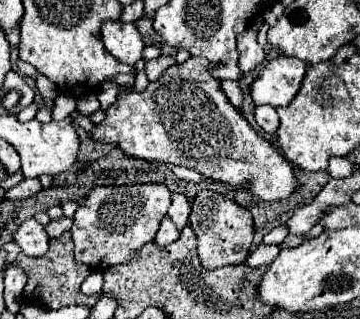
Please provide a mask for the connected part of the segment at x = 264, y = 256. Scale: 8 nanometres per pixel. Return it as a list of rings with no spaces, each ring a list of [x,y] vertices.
[[[261,244],[255,252],[251,252],[249,254],[249,258],[247,258],[247,266],[251,264],[251,266],[269,266],[273,260],[275,260],[275,256],[281,252],[281,248],[275,244],[275,246],[267,246],[267,244]]]

